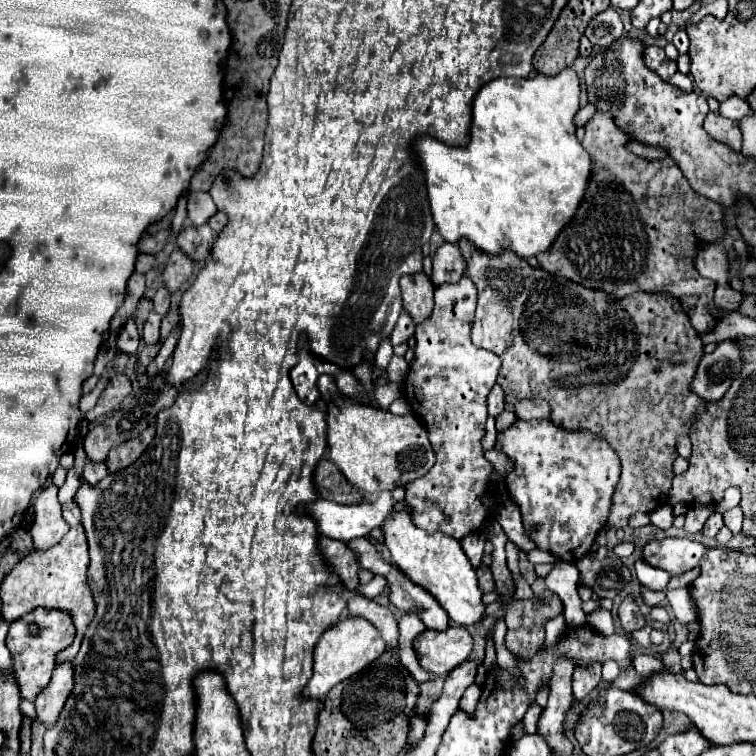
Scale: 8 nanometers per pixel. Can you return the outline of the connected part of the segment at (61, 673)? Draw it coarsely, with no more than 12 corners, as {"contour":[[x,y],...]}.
{"contour":[[74,664],[56,666],[36,698],[38,722],[50,728],[74,688]]}

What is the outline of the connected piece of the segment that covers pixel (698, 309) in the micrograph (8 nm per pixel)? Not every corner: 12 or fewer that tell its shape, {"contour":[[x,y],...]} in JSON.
{"contour":[[608,114],[586,124],[588,188],[536,256],[616,296],[726,312],[698,274],[722,206],[672,158],[638,158]]}

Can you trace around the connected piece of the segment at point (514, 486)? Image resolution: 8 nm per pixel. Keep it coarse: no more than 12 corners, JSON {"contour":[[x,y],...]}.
{"contour":[[516,420],[496,448],[530,538],[564,562],[606,526],[620,460],[588,432]]}

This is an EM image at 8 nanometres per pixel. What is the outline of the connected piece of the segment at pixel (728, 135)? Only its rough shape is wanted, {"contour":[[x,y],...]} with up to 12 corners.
{"contour":[[708,112],[704,130],[736,150],[742,146],[738,122]]}

